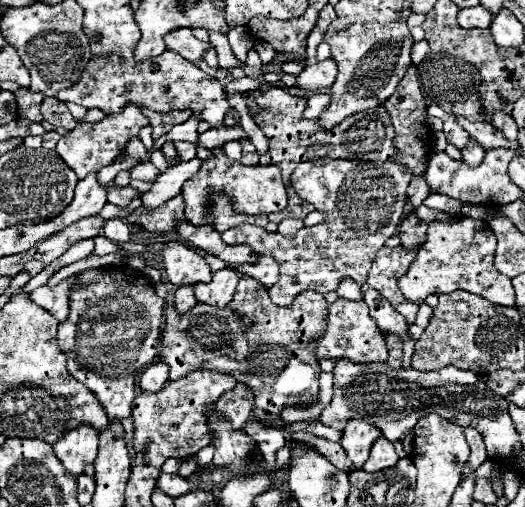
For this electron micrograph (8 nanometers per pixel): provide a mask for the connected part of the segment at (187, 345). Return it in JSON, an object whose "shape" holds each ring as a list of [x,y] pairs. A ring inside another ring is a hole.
{"shape":[[[242,275],[242,277],[240,277],[240,283],[238,283],[238,287],[236,287],[236,295],[234,295],[234,299],[232,299],[226,307],[216,307],[216,305],[208,305],[208,303],[198,303],[196,307],[192,307],[192,309],[186,311],[186,313],[180,313],[180,311],[176,309],[176,305],[168,305],[168,307],[166,307],[166,327],[164,327],[164,333],[162,333],[160,359],[170,367],[170,379],[180,379],[180,377],[184,377],[184,373],[188,373],[188,371],[192,371],[192,369],[212,369],[212,371],[220,371],[220,373],[234,375],[236,381],[246,383],[248,389],[254,393],[254,417],[256,417],[258,421],[264,421],[264,423],[278,423],[278,421],[282,421],[282,419],[280,419],[280,413],[288,407],[288,403],[286,403],[286,401],[280,401],[280,399],[284,399],[284,397],[304,397],[304,395],[308,395],[308,397],[314,397],[314,403],[316,403],[316,397],[318,397],[318,391],[320,391],[320,389],[318,389],[320,367],[318,367],[318,359],[314,357],[314,353],[308,351],[308,341],[314,341],[321,334],[324,334],[326,330],[327,313],[328,303],[326,303],[324,295],[320,295],[320,293],[316,293],[316,291],[302,291],[300,297],[296,297],[296,299],[292,301],[292,305],[288,305],[288,307],[278,307],[278,305],[274,305],[274,303],[270,301],[270,297],[268,297],[268,293],[266,293],[266,287],[264,287],[262,283],[258,283],[256,279],[252,279],[252,277],[248,277],[248,275]],[[244,319],[250,319],[252,325],[246,327],[246,325],[244,325]]]}

